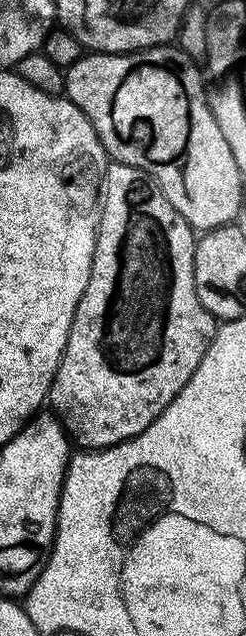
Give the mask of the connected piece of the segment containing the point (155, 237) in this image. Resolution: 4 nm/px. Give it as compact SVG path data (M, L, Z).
M111 161L106 168L104 179L104 193L100 198L100 217L98 219L98 232L94 239L94 259L92 260L92 272L88 276L88 288L84 288L84 296L80 296L80 304L74 313L74 319L68 332L66 347L62 353L62 359L54 379L50 385L48 406L62 423L63 430L72 439L75 447L83 451L106 450L129 438L136 437L144 428L148 428L172 404L172 400L188 384L188 380L196 372L200 360L208 352L210 342L214 338L216 319L208 313L204 304L196 296L194 287L194 247L196 245L196 231L190 223L172 208L172 204L163 196L162 189L154 185L151 179L146 177L143 170L137 170L135 166L129 166L126 162Z

